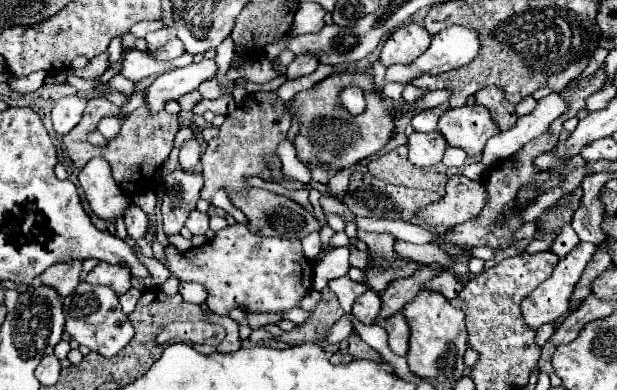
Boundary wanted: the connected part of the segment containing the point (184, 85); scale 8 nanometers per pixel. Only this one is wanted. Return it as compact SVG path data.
M202 59L188 67L168 71L156 77L154 83L148 87L146 103L152 111L160 111L166 101L178 99L184 93L198 89L200 83L216 77L216 73L218 73L218 65L214 59Z

